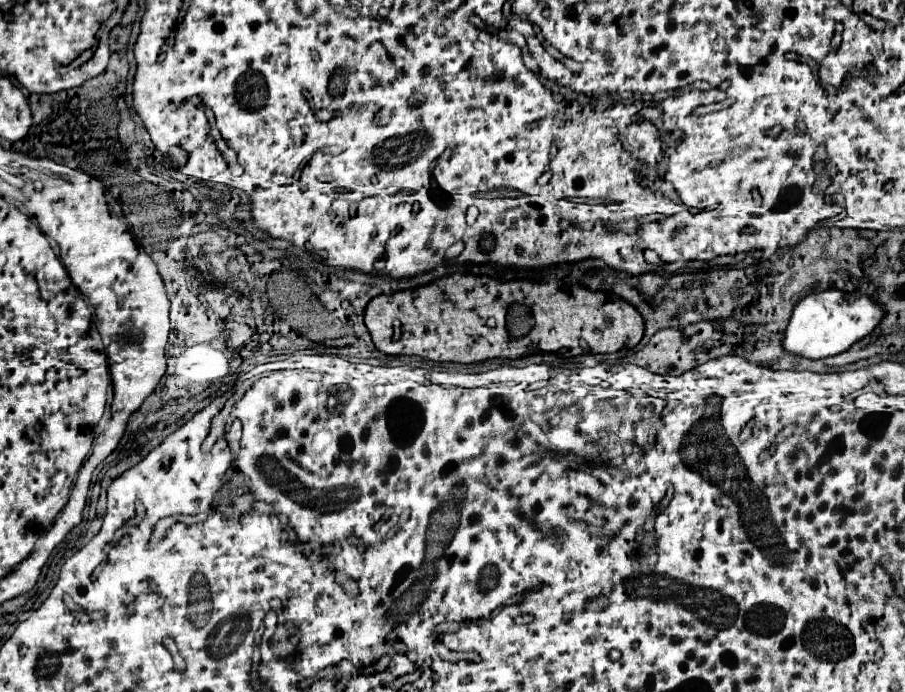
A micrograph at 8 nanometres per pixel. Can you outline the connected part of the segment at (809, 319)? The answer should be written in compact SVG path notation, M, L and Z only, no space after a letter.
M837 289L811 293L795 305L789 325L783 331L781 347L787 353L807 359L833 357L847 351L853 343L869 335L875 329L875 325L881 321L881 317L883 317L881 307L875 305L863 293L845 293Z

